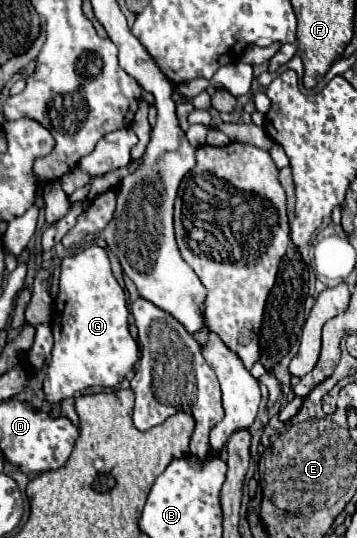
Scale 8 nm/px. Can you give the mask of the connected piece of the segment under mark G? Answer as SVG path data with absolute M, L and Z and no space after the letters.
M91 245L77 255L67 255L61 261L59 295L53 303L53 357L43 383L49 401L57 403L91 385L117 387L125 373L139 359L137 343L129 335L127 299L121 285L115 281L109 265L109 255L103 247Z

